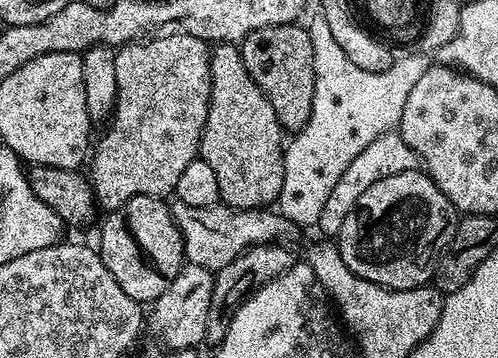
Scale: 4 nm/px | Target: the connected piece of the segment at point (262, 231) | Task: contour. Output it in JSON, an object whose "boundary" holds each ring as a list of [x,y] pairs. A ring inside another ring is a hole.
{"boundary":[[[180,202],[172,205],[173,221],[181,232],[184,244],[184,259],[188,263],[216,270],[230,264],[236,256],[241,256],[256,244],[271,244],[280,241],[291,230],[289,221],[284,220],[276,210],[260,208],[230,208],[220,203],[207,206],[187,206]]]}

